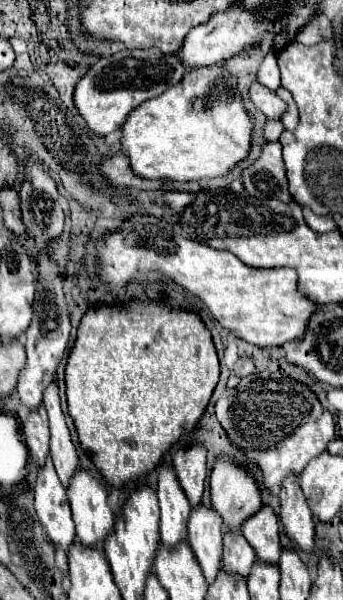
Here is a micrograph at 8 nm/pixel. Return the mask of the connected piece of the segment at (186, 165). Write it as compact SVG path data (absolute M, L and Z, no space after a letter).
M220 62L190 70L176 86L138 106L122 130L122 146L138 176L188 182L226 176L234 170L250 152L254 120L234 88L232 74Z

